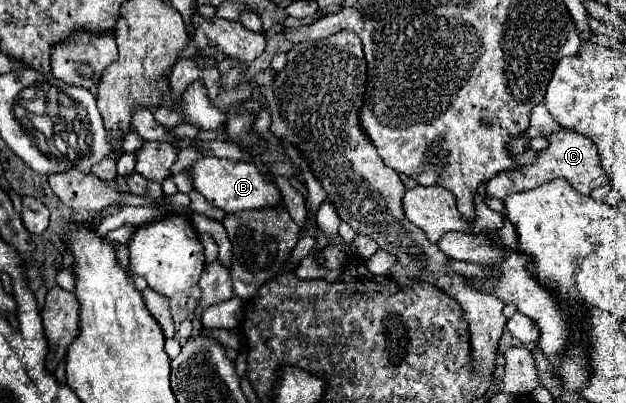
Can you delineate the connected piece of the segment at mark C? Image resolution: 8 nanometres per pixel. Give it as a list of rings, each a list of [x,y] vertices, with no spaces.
[[[560,128],[558,132],[552,132],[546,138],[550,144],[548,144],[548,148],[544,148],[536,154],[536,162],[532,162],[528,166],[518,166],[518,170],[512,170],[510,174],[496,174],[488,182],[486,194],[504,200],[508,194],[532,190],[536,186],[546,184],[556,178],[568,180],[572,184],[572,188],[576,188],[582,194],[590,194],[590,190],[608,182],[608,174],[602,170],[600,158],[596,154],[596,146],[590,142],[590,138],[586,138],[584,134],[578,134],[576,130],[570,130],[570,128]]]

